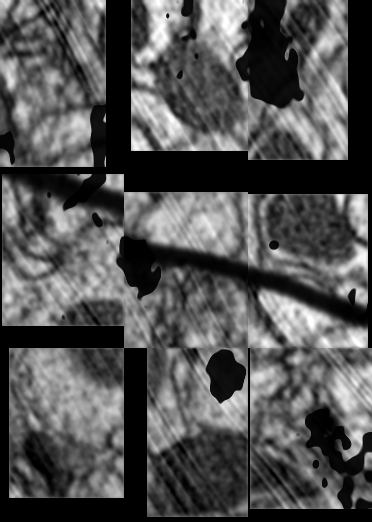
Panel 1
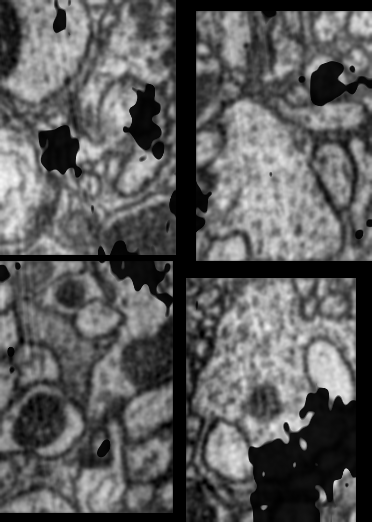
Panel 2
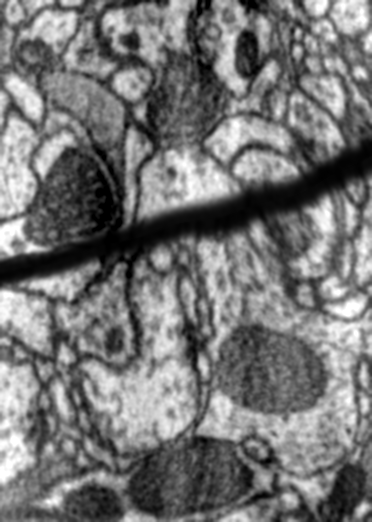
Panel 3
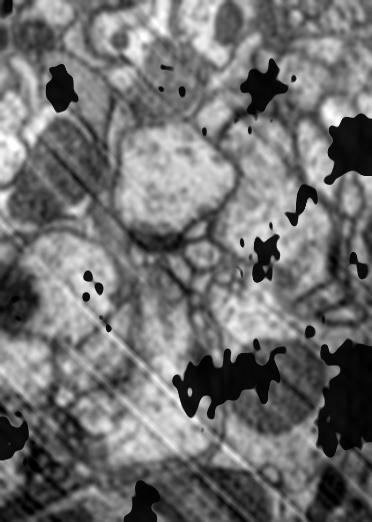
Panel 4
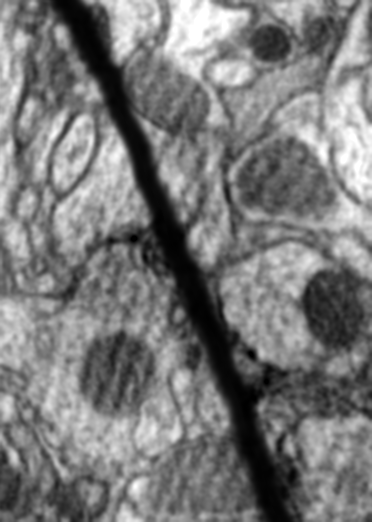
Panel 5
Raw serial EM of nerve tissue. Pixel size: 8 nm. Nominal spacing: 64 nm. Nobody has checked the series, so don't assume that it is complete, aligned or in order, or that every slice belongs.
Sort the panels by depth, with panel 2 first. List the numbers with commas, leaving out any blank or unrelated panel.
2, 5, 1, 3, 4

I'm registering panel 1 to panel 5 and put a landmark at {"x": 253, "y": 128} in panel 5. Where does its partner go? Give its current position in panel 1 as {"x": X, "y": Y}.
{"x": 253, "y": 124}

